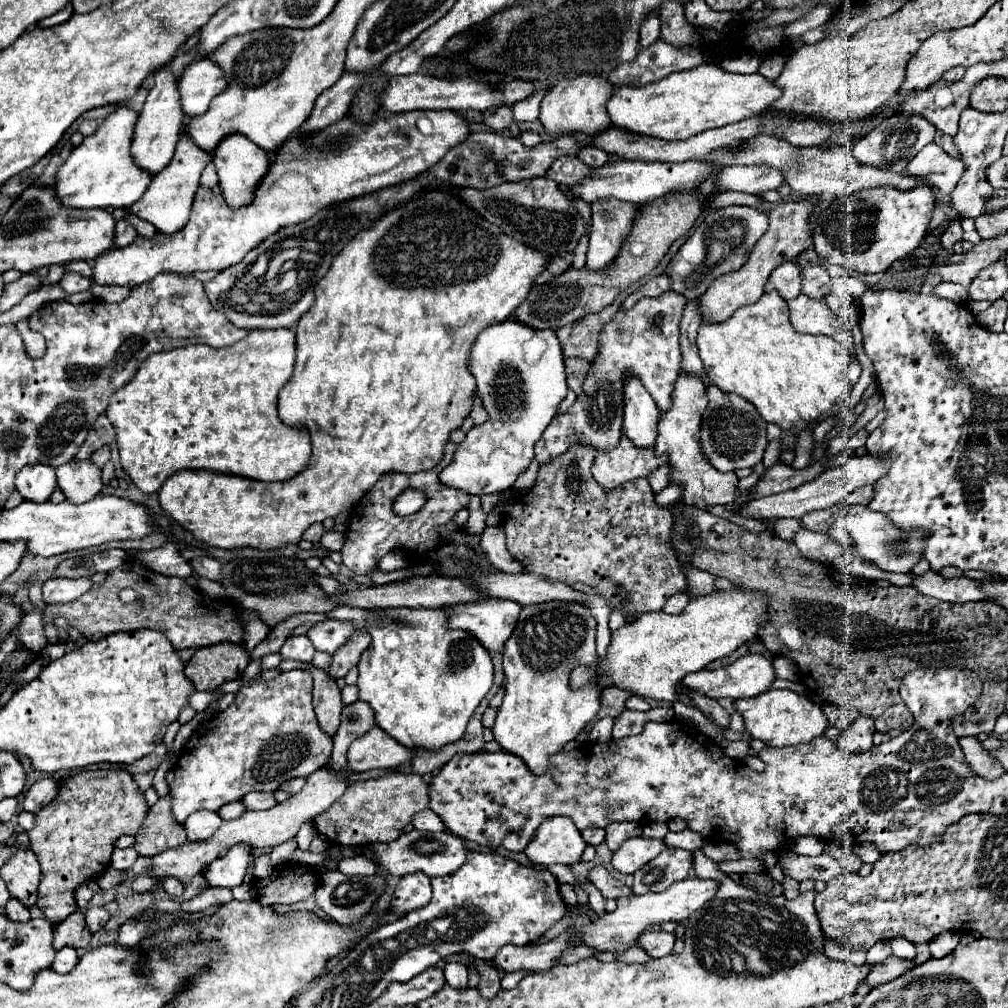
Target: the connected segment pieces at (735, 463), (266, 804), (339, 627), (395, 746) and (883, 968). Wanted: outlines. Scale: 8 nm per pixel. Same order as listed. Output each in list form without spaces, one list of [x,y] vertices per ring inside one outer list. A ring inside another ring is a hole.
[[[716,386],[706,388],[708,408],[702,414],[702,430],[700,430],[700,446],[708,462],[720,472],[736,472],[740,468],[754,468],[762,462],[766,450],[766,420],[758,414],[758,410],[738,394],[720,392]]]
[[[248,792],[242,798],[242,804],[248,810],[268,810],[276,804],[276,800],[274,800],[274,794],[268,794],[268,792]]]
[[[328,620],[322,624],[316,624],[310,632],[308,638],[314,644],[316,650],[322,652],[336,652],[354,632],[354,628],[364,628],[364,624],[356,624],[356,622],[336,622],[336,620]]]
[[[374,726],[370,732],[354,740],[348,748],[348,764],[354,772],[366,772],[374,768],[394,768],[414,758],[414,748],[398,744],[388,732]]]
[[[890,956],[890,958],[886,958],[884,962],[880,962],[872,968],[872,972],[866,978],[866,984],[876,986],[876,984],[890,982],[890,980],[906,974],[914,966],[916,966],[914,960],[904,960],[904,958],[898,958],[898,956]]]

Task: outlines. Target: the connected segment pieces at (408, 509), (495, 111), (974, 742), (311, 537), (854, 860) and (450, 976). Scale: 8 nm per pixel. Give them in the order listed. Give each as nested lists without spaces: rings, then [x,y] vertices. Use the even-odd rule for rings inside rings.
[[[406,490],[402,492],[396,502],[394,502],[394,512],[398,516],[408,516],[408,514],[414,514],[416,510],[422,508],[422,504],[426,502],[426,496],[420,492],[420,490]]]
[[[488,108],[484,112],[484,124],[490,126],[492,130],[504,130],[508,128],[510,124],[514,122],[514,114],[512,114],[512,108]]]
[[[974,736],[960,738],[960,746],[964,750],[966,762],[978,776],[982,776],[986,780],[996,780],[998,776],[1004,774],[1002,764],[998,764],[998,760],[994,760],[994,756],[990,756],[990,752],[982,746],[982,742],[978,738],[974,738]]]
[[[312,524],[310,528],[306,528],[302,540],[308,540],[312,544],[318,544],[318,540],[322,538],[322,534],[324,534],[324,526],[322,524]]]
[[[848,854],[846,858],[840,860],[840,864],[842,864],[842,872],[858,872],[862,866],[862,860],[856,854]]]
[[[450,962],[444,966],[444,978],[452,988],[466,988],[468,982],[468,968],[458,962]]]

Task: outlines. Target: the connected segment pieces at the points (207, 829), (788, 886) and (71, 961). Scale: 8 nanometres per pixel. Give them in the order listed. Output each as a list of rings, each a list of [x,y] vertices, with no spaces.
[[[198,810],[190,818],[186,818],[184,828],[188,832],[188,840],[196,842],[196,840],[210,838],[210,834],[216,832],[220,828],[220,824],[222,824],[222,818],[218,816],[218,812]]]
[[[784,876],[784,882],[782,882],[782,886],[784,886],[784,898],[788,898],[788,900],[794,900],[794,898],[798,898],[798,882],[794,880],[794,878],[790,878],[790,876]]]
[[[62,948],[56,952],[56,958],[54,958],[54,964],[52,964],[52,970],[58,972],[58,974],[68,974],[78,962],[78,954],[74,948]]]

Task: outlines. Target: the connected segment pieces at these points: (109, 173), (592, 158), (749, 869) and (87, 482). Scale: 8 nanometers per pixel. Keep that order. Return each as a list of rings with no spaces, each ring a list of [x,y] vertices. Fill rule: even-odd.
[[[118,106],[104,118],[92,136],[70,152],[70,158],[56,172],[56,194],[70,208],[124,208],[142,198],[152,182],[152,174],[136,166],[130,156],[134,124],[138,112],[130,106]]]
[[[584,146],[584,148],[580,148],[576,156],[578,156],[584,164],[596,166],[596,168],[598,168],[598,166],[604,166],[606,160],[608,160],[608,154],[602,152],[600,148],[594,148],[594,146]]]
[[[755,859],[729,860],[717,863],[718,869],[726,873],[757,873],[766,869],[763,862]]]
[[[90,458],[68,460],[56,468],[56,476],[60,490],[74,504],[88,502],[102,490],[102,472]]]

